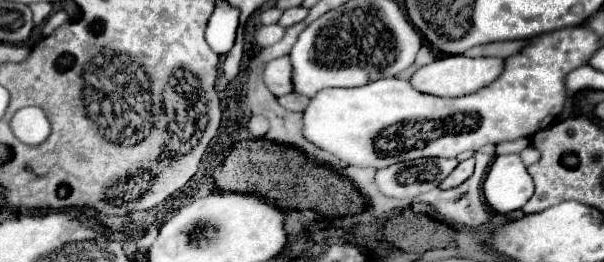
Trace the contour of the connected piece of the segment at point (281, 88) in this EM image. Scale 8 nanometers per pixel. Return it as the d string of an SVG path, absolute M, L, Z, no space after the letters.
M285 55L285 57L277 57L277 59L269 61L265 65L263 81L265 81L267 89L275 97L291 93L293 87L291 87L291 63L289 63L289 57Z

